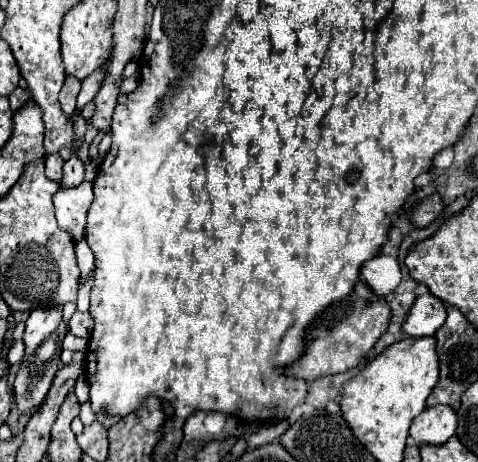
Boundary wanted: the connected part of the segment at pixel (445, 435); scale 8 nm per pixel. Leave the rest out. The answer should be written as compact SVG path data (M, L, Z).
M430 406L424 414L416 416L412 422L410 436L418 444L444 444L450 436L456 434L458 428L458 414L450 406Z

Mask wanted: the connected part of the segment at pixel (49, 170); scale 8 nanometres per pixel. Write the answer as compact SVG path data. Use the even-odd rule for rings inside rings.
M60 154L46 156L46 174L48 174L48 178L52 178L56 182L62 182L62 166L64 166L64 160L60 158Z

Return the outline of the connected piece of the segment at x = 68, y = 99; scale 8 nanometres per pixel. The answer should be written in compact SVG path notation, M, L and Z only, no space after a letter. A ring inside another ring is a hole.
M66 76L66 82L64 82L64 88L60 92L60 106L62 110L70 116L76 108L76 98L78 98L78 92L80 92L80 80L78 78L72 78L72 76Z

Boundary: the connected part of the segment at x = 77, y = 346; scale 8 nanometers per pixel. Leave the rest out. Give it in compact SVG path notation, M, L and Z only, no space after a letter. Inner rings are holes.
M68 334L68 336L62 340L62 348L72 350L72 352L86 352L86 346L88 346L88 338L78 338L78 336Z

